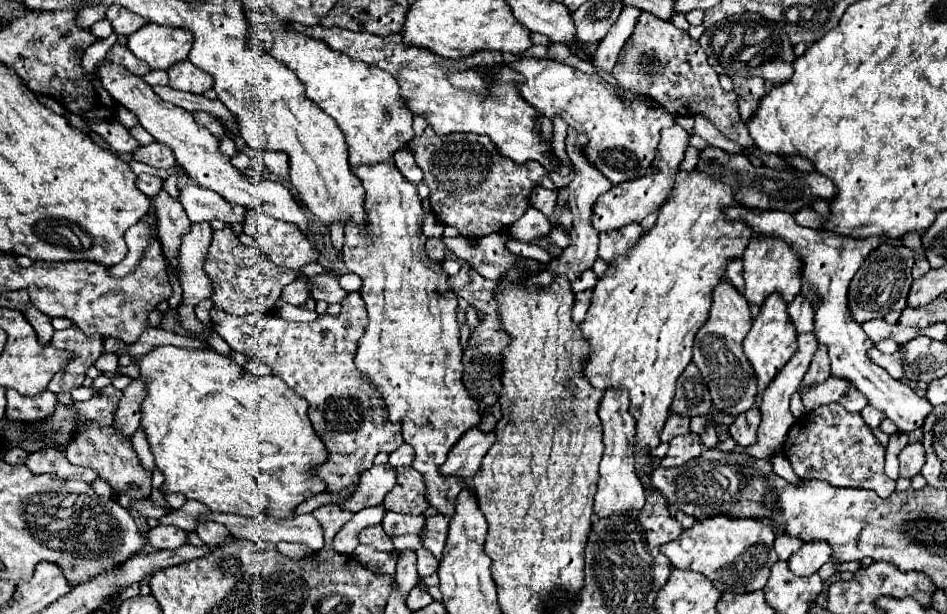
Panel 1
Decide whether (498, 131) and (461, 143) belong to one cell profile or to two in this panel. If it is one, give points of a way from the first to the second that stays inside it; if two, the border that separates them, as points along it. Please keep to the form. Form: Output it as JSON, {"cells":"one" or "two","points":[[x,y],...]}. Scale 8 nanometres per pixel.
{"cells":"two","points":[[428,126],[438,136],[457,133],[486,135],[491,138],[491,141],[502,153],[502,156],[509,157],[515,163],[521,164]]}

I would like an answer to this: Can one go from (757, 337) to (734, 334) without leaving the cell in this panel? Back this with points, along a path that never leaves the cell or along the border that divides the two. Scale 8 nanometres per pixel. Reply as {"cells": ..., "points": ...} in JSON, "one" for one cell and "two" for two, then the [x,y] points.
{"cells":"two","points":[[752,321],[751,330],[747,333],[742,346],[757,380],[756,398],[758,400]]}

